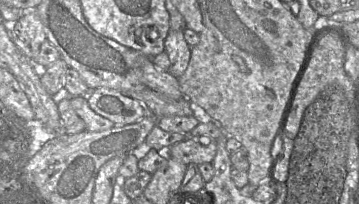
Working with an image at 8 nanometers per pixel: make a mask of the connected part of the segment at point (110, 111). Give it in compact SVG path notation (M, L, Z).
M105 87L91 91L87 101L95 113L109 119L115 125L136 123L150 113L138 100Z

